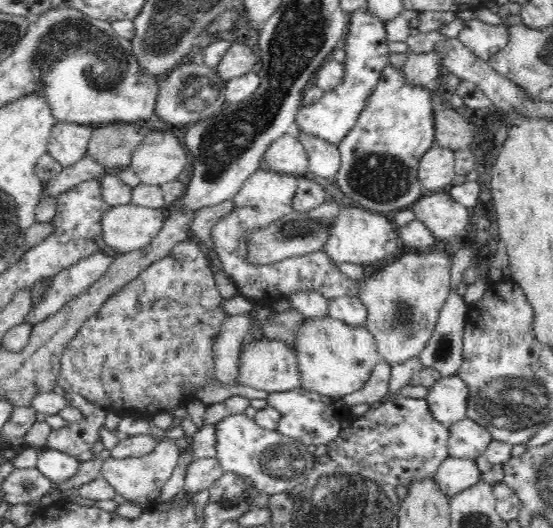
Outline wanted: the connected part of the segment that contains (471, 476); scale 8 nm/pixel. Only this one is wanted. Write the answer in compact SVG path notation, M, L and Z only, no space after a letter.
M448 456L439 465L438 472L433 479L440 488L440 492L451 498L479 483L481 475L475 460Z

